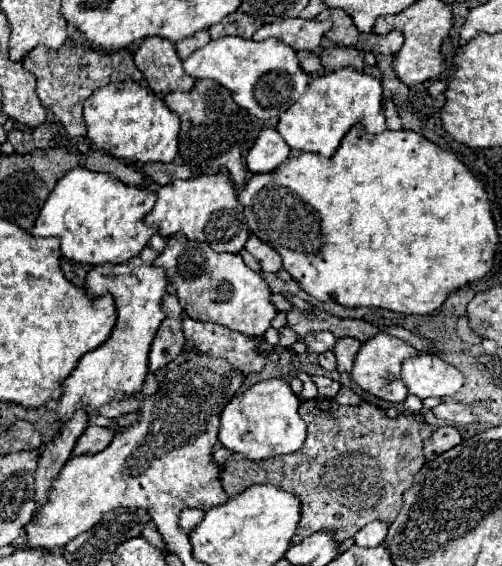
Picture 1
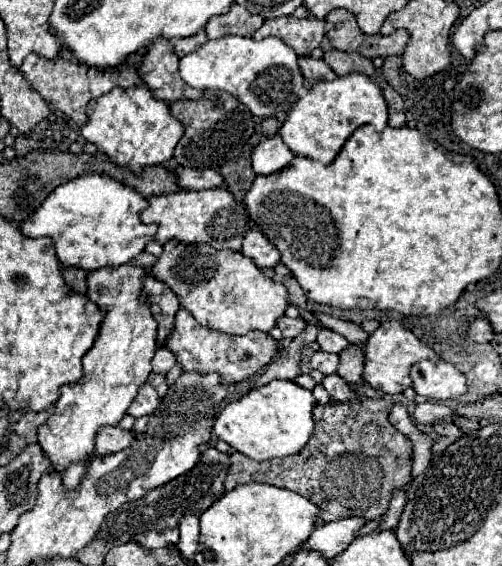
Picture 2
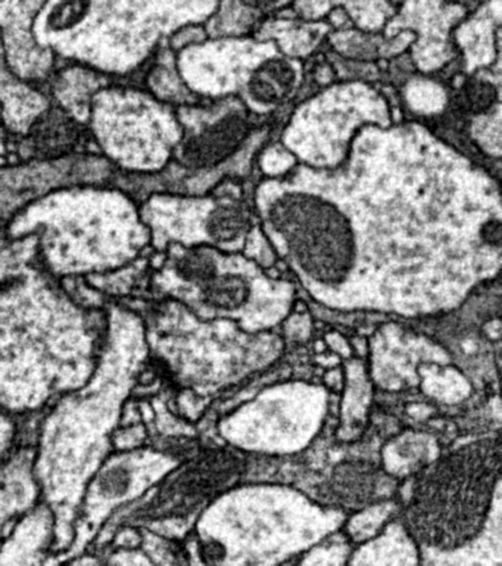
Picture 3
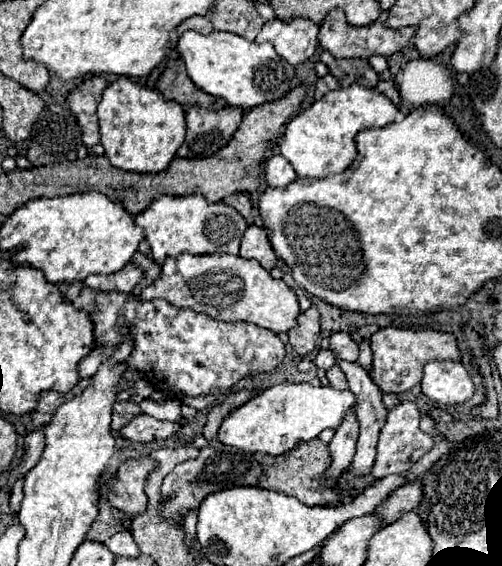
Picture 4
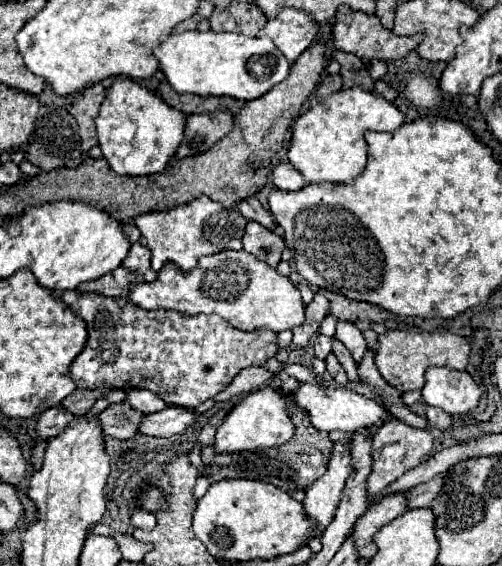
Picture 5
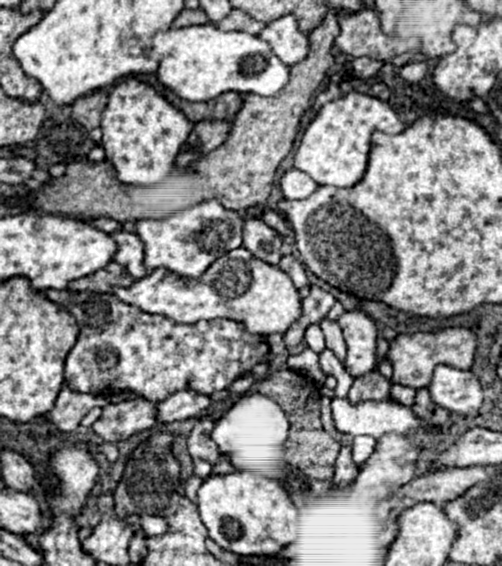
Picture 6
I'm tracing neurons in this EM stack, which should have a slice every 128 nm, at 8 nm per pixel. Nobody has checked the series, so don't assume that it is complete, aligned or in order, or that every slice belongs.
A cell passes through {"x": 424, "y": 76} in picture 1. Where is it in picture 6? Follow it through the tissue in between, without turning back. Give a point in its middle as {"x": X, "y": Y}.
{"x": 434, "y": 18}

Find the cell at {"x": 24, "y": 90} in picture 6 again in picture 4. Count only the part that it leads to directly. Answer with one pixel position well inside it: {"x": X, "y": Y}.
{"x": 8, "y": 20}

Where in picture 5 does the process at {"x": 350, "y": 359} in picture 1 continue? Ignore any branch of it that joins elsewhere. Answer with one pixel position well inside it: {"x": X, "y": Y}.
{"x": 322, "y": 500}

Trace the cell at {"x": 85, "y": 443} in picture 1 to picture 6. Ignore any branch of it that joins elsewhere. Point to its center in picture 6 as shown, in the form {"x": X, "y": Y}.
{"x": 188, "y": 404}

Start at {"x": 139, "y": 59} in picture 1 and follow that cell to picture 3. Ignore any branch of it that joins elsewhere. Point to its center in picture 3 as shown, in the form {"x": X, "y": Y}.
{"x": 164, "y": 81}

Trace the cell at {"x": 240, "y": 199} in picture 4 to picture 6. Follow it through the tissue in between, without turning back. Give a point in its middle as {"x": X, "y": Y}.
{"x": 277, "y": 223}

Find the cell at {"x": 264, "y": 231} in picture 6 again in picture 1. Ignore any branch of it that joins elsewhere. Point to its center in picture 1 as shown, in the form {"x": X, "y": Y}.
{"x": 267, "y": 256}

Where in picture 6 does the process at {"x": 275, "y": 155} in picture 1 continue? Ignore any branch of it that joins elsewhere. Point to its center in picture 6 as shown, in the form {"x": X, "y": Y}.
{"x": 296, "y": 185}

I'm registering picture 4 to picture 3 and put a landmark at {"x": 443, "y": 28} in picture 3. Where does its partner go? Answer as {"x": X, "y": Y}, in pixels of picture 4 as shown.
{"x": 444, "y": 14}

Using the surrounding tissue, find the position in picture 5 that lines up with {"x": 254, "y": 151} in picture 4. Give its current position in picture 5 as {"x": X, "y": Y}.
{"x": 255, "y": 147}

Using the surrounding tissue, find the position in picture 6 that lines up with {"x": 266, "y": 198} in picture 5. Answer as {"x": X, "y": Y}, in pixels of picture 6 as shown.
{"x": 266, "y": 197}

